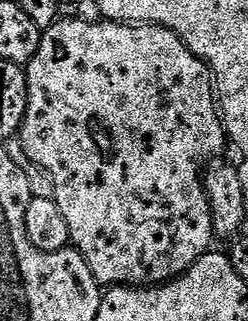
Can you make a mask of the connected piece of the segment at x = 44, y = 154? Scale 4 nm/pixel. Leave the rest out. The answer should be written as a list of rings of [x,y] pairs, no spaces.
[[[74,20],[71,24],[59,23],[49,29],[41,48],[28,65],[26,85],[30,93],[20,141],[22,140],[22,148],[26,151],[27,158],[50,175],[50,180],[54,183],[52,198],[60,206],[60,214],[64,214],[64,219],[68,221],[71,245],[88,262],[99,285],[128,288],[161,286],[171,280],[177,280],[201,256],[211,251],[210,240],[213,241],[215,235],[210,203],[206,197],[204,173],[215,163],[213,160],[228,148],[226,125],[216,103],[216,85],[210,69],[199,56],[192,55],[186,49],[186,43],[175,32],[157,26],[127,26],[122,22],[101,23],[89,24],[86,20]]]

